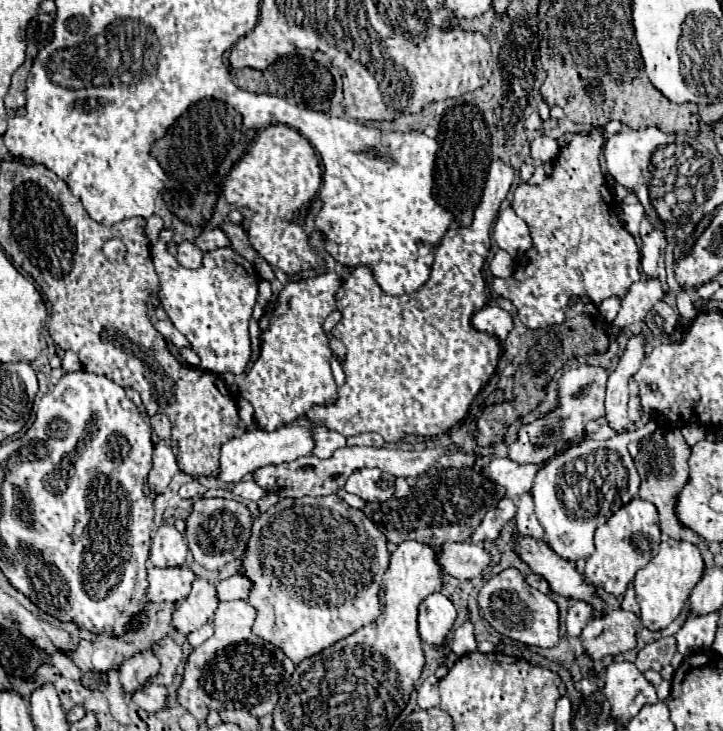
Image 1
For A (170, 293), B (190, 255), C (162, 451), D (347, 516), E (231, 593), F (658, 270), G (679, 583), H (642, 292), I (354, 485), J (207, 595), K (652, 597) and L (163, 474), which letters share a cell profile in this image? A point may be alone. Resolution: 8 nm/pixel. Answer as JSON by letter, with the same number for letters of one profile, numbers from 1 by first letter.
{"A":1,"B":2,"C":3,"D":4,"E":5,"F":6,"G":7,"H":8,"I":9,"J":10,"K":7,"L":3}

